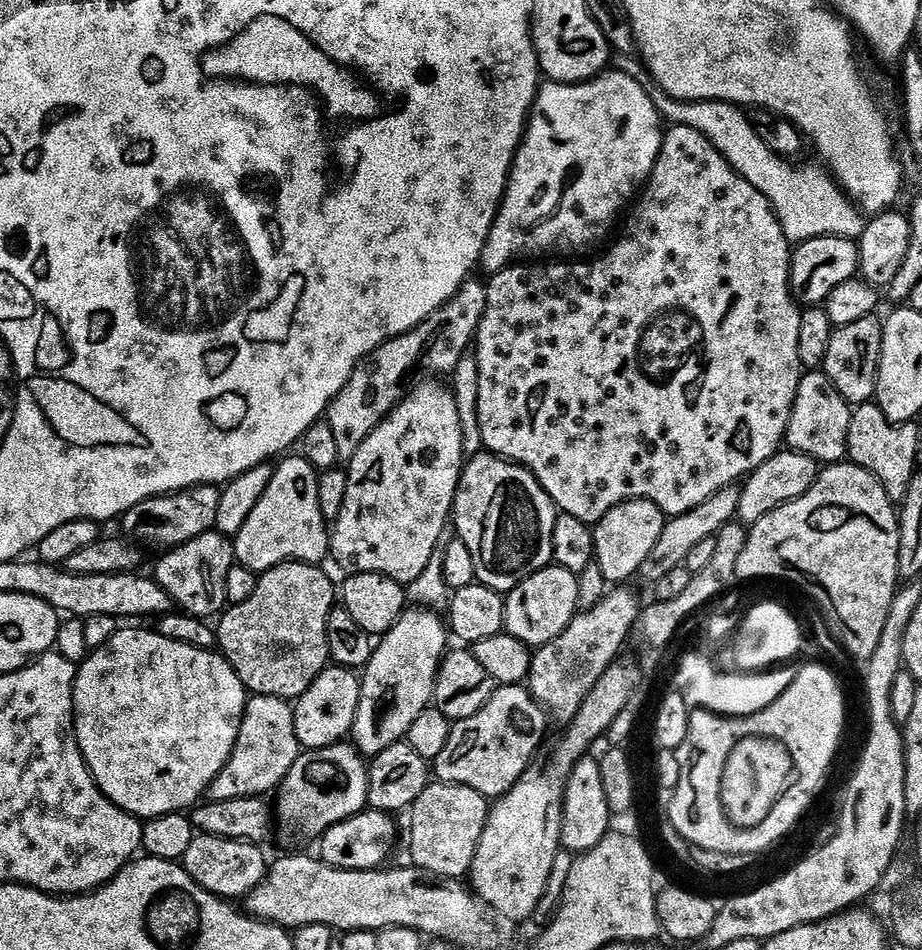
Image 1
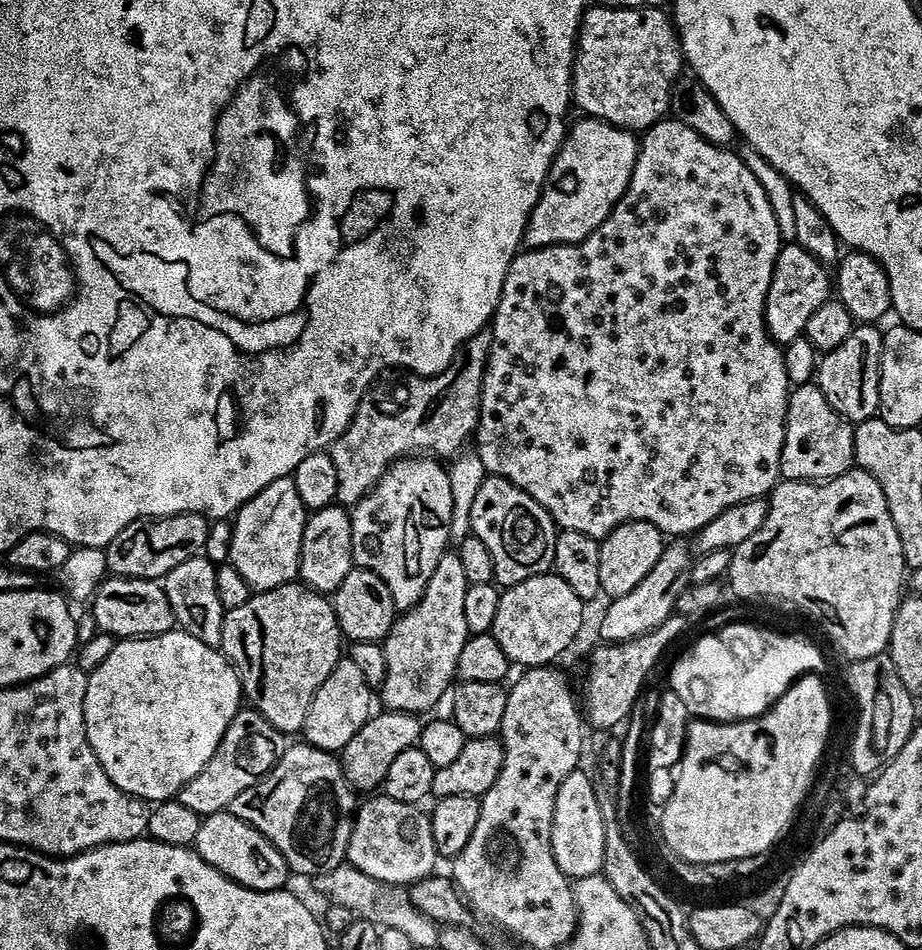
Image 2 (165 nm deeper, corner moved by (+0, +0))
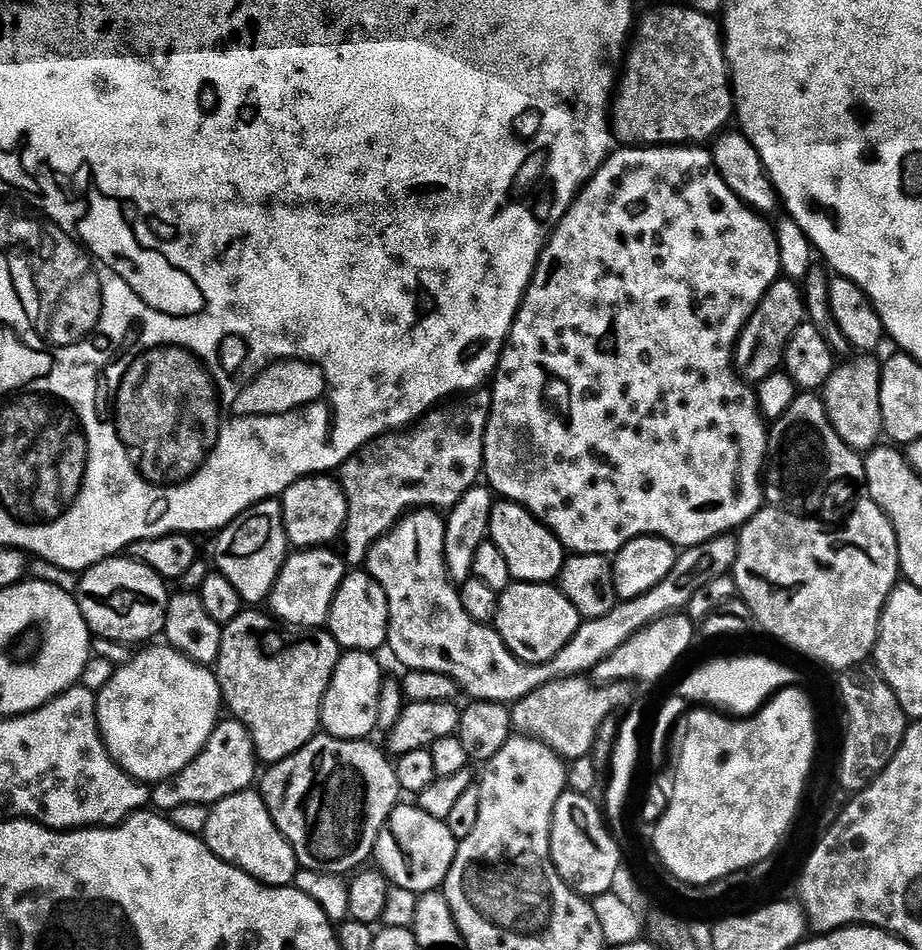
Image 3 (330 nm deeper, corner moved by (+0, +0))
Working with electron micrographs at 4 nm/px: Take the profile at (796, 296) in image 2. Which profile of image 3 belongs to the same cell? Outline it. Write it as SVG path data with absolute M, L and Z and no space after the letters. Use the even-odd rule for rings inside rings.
M781 278L773 282L764 300L744 327L740 341L734 349L734 368L745 381L759 382L781 371L784 362L784 351L800 324L805 323L806 309L804 294L797 281Z

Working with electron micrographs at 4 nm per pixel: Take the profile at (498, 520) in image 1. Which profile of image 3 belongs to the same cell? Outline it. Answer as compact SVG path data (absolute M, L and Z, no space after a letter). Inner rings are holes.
M505 499L493 503L488 535L506 557L506 566L510 566L513 581L525 584L546 584L559 577L566 559L564 545L542 521L536 519L521 504L514 504Z

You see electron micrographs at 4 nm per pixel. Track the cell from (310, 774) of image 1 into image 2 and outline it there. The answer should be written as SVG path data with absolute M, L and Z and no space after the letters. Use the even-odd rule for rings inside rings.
M381 711L373 715L362 730L346 746L342 753L342 763L344 765L344 779L352 785L357 793L372 794L383 785L386 774L390 774L390 766L394 763L394 758L402 754L402 750L410 750L420 743L420 735L424 729L421 717L407 712Z

